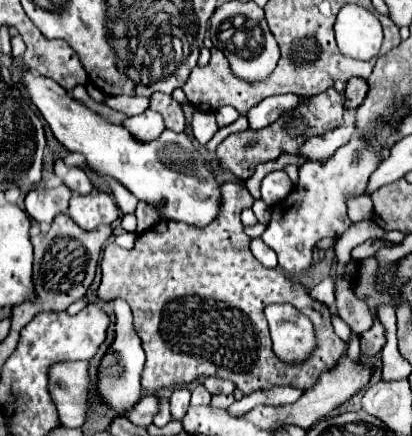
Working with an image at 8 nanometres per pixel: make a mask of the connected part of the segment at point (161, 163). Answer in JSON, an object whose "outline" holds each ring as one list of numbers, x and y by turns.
{"outline":[[30,69,22,71,22,85,28,91,30,101,38,107,46,123,50,125,54,137,68,149,86,155,88,165,120,181,126,189,130,189,140,201,158,203,164,201,164,209,160,215,166,219,178,219,188,225,206,225,216,217,218,211,218,189,212,171,208,171,202,163,200,153,194,149,190,137,186,133,164,131,158,139,140,145,128,129,122,125,112,125,104,121,100,115,92,113,80,101,74,101,56,81,36,75]]}

